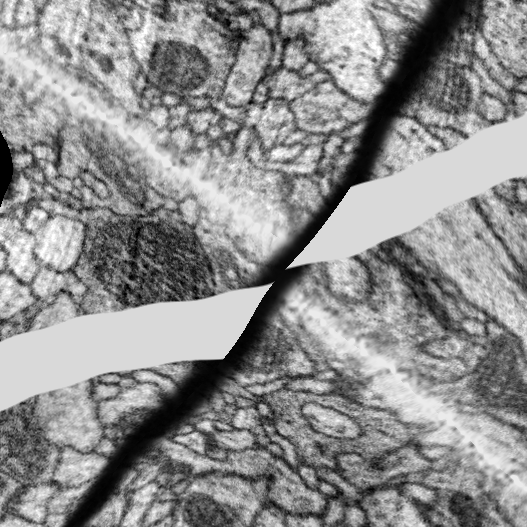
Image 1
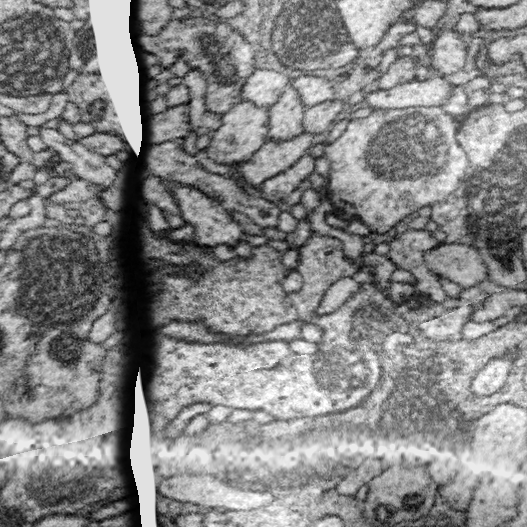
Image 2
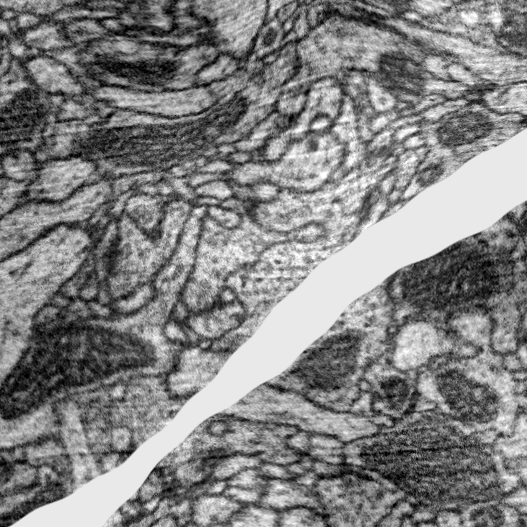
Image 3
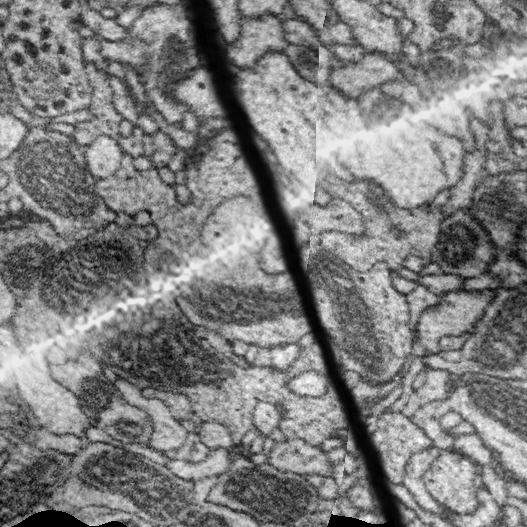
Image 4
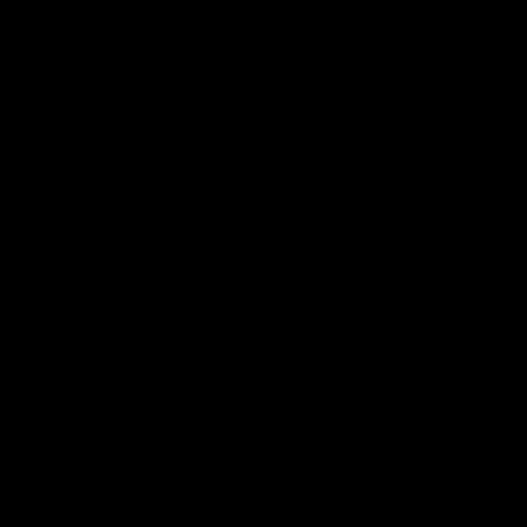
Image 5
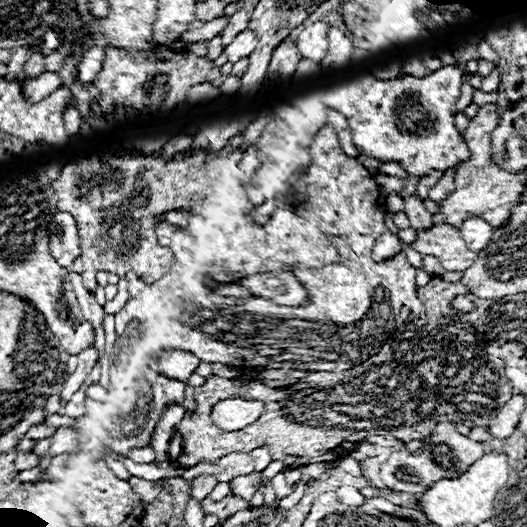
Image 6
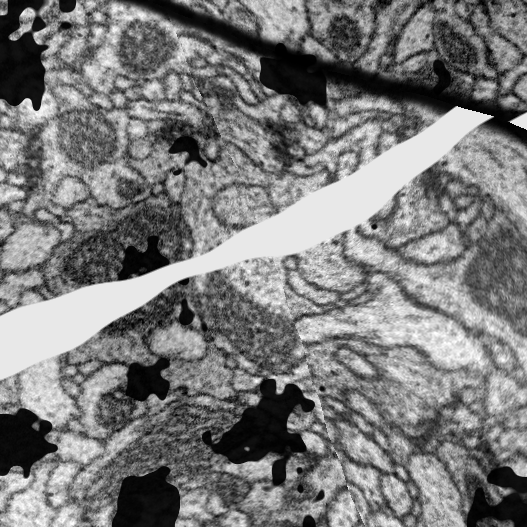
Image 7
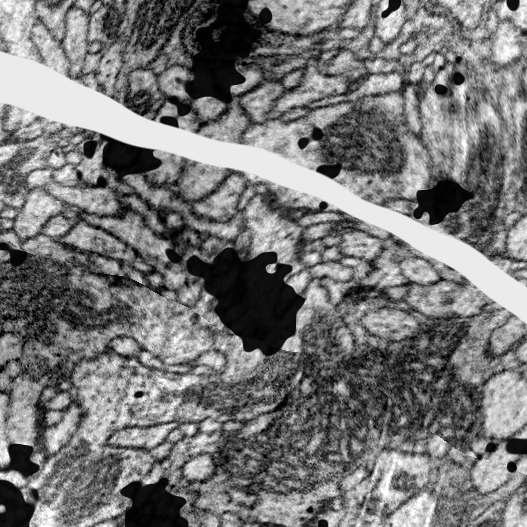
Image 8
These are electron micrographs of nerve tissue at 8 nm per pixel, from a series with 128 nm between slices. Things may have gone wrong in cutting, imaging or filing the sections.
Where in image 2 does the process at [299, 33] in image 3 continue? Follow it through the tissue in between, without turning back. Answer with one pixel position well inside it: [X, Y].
[390, 163]

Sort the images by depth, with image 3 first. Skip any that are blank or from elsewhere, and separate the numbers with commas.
3, 7, 1, 4, 6, 8, 2

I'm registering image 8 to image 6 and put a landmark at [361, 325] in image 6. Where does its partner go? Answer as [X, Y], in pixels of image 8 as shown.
[268, 370]

